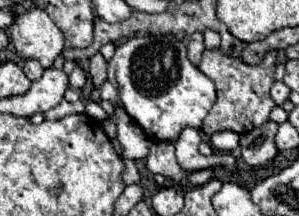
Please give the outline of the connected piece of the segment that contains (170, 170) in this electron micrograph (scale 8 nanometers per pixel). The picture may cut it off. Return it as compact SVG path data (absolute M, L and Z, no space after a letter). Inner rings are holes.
M152 142L150 154L146 158L146 168L152 174L164 174L166 178L174 178L176 182L184 182L190 186L200 186L208 178L212 178L212 170L200 170L200 172L182 170L176 164L172 142Z

